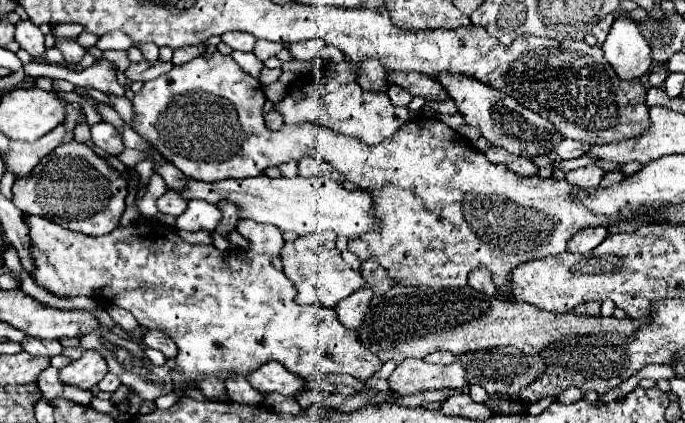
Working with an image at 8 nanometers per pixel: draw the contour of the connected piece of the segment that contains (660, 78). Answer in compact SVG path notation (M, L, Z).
M653 64L653 68L651 68L651 72L649 72L649 84L651 86L661 86L663 82L665 82L665 78L667 78L667 68L663 66L663 64Z

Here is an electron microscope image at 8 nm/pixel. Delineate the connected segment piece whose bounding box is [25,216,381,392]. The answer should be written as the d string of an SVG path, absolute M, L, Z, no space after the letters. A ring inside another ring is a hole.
M29 216L25 222L31 230L33 258L37 264L33 278L39 286L55 294L65 294L67 298L87 296L105 304L117 304L119 308L131 312L139 326L161 330L177 344L179 354L175 364L181 378L175 380L175 392L197 388L197 384L205 378L227 380L233 374L247 376L271 360L283 364L289 372L299 372L299 376L305 378L313 374L351 374L353 378L365 382L381 370L381 360L357 340L355 332L337 322L333 308L315 304L301 306L295 302L297 292L291 286L291 280L287 280L287 276L281 270L275 270L271 264L271 260L281 254L285 244L279 228L271 224L239 220L237 232L251 242L249 250L235 248L221 252L215 246L187 244L173 228L153 220L141 220L127 228L115 228L105 236L73 232L41 216Z

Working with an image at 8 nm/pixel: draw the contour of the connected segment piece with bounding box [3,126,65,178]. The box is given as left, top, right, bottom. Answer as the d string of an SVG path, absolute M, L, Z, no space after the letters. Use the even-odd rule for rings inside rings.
M59 126L51 130L47 136L41 136L41 140L31 142L21 142L21 140L11 140L9 142L9 154L3 160L5 170L9 170L15 178L27 178L31 176L33 168L39 164L43 156L47 156L51 150L55 150L65 136L65 126Z

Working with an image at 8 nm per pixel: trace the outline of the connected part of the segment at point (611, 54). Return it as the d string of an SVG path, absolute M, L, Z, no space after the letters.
M619 16L611 32L601 46L605 60L613 66L615 74L621 80L635 80L649 72L651 68L651 46L639 34L639 28L633 20Z

